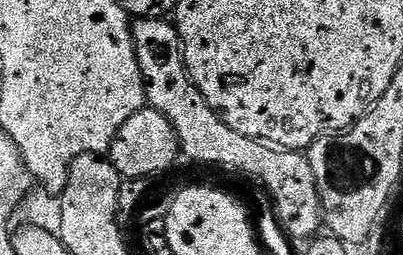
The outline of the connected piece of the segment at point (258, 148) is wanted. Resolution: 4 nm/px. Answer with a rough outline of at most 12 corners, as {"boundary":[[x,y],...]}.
{"boundary":[[137,17],[144,96],[183,156],[268,188],[289,238],[321,232],[303,152],[238,135],[184,66],[175,24]]}

